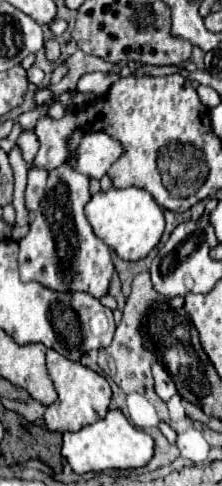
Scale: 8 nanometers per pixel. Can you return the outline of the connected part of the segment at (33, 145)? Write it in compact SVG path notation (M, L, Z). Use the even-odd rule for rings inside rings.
M33 128L25 130L25 132L19 136L17 144L19 144L19 148L23 150L23 158L25 158L25 162L31 164L33 158L35 158L35 154L37 154L37 150L39 150L39 138L37 138L35 130L33 130Z

